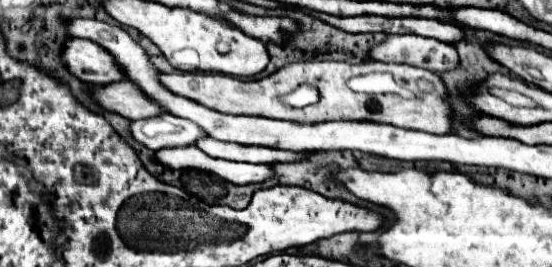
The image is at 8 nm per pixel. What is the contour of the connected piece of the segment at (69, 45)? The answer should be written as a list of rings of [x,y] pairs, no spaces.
[[[69,39],[63,45],[61,61],[71,75],[87,85],[107,85],[125,79],[115,59],[103,47],[87,39]]]

